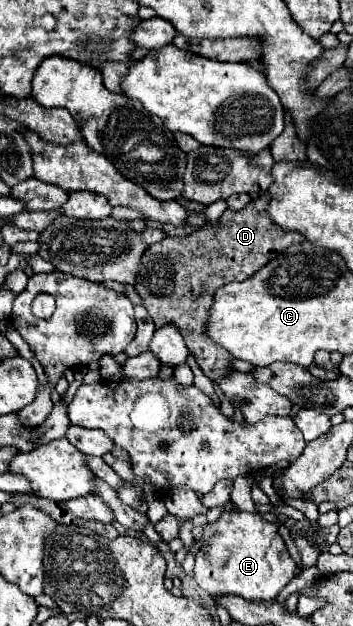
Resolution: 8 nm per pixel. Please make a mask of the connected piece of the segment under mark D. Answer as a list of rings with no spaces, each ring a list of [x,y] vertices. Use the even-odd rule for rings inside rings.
[[[265,191],[257,199],[249,201],[241,211],[227,209],[223,217],[219,217],[217,227],[205,225],[187,237],[167,237],[161,243],[151,245],[141,259],[143,269],[135,291],[141,295],[145,309],[155,321],[155,327],[175,323],[181,329],[185,343],[195,355],[199,367],[213,381],[231,375],[233,361],[231,353],[225,347],[205,335],[215,291],[229,281],[249,279],[275,255],[295,243],[305,241],[301,233],[283,231],[277,223],[271,221],[267,213],[269,199],[271,195]]]

